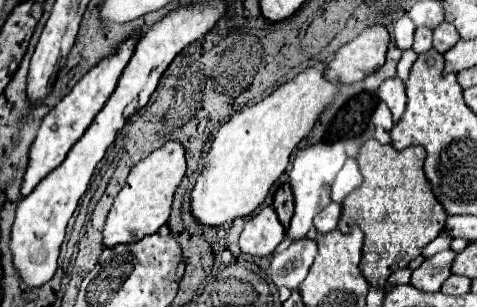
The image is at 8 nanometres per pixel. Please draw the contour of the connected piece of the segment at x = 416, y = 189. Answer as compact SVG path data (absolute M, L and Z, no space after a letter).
M374 138L360 146L356 160L362 168L362 184L342 200L342 220L338 230L350 232L350 224L358 224L366 234L360 270L372 286L384 288L386 278L420 256L422 248L432 242L446 224L448 214L434 198L422 170L424 156L422 146L394 150L390 144L384 146Z

